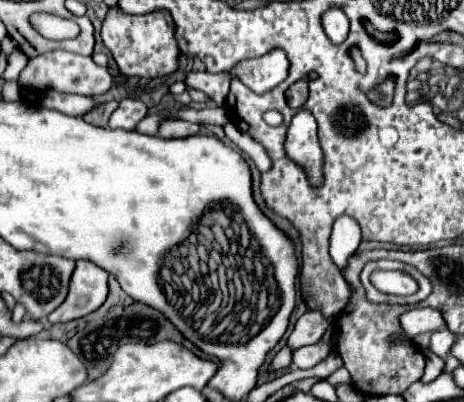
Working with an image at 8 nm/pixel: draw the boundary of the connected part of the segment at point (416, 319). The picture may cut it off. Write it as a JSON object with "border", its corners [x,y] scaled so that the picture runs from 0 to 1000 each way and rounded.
{"border":[[[897,764],[897,769],[884,769],[884,774],[871,774],[862,784],[862,808],[866,808],[866,823],[879,833],[879,838],[892,838],[901,828],[914,828],[914,823],[940,823],[948,813],[957,813],[957,794],[953,794],[953,779],[944,779],[940,769],[927,769],[927,764]]]}

